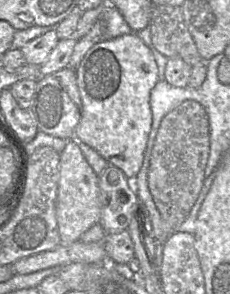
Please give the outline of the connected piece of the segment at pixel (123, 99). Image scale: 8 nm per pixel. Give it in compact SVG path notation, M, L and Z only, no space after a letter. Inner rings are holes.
M135 33L102 40L84 55L76 68L76 77L82 100L82 115L75 128L75 136L93 148L109 165L121 169L132 182L143 164L152 127L151 91L160 81L152 51Z

